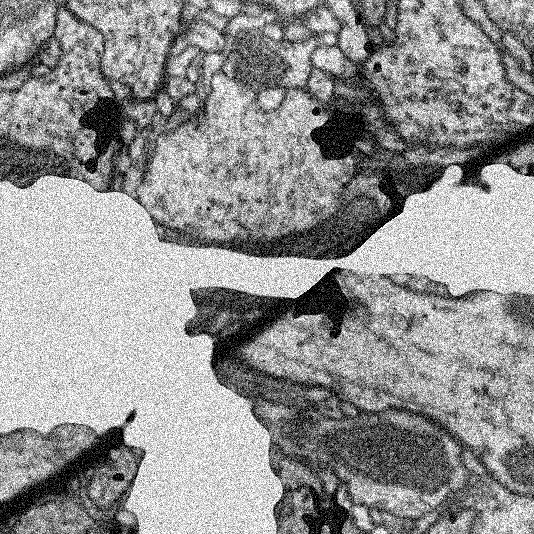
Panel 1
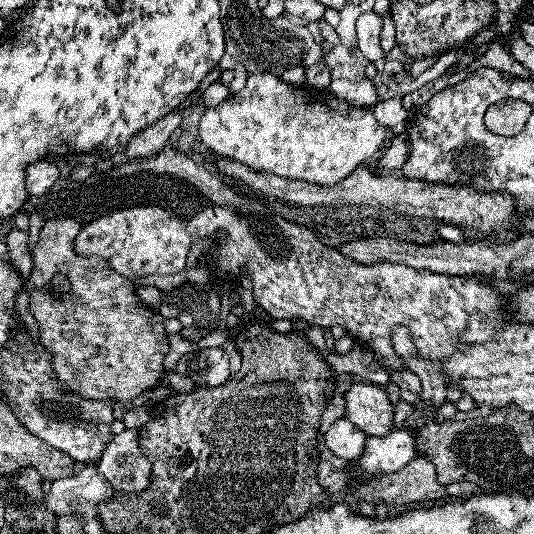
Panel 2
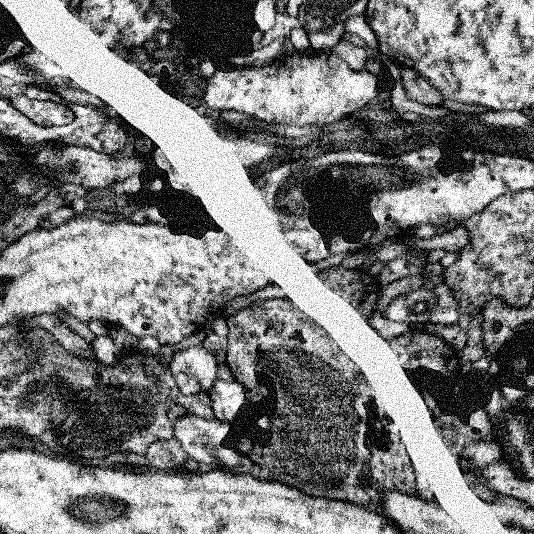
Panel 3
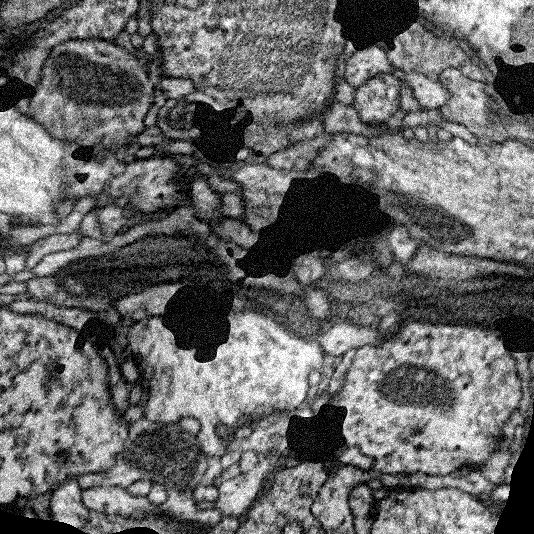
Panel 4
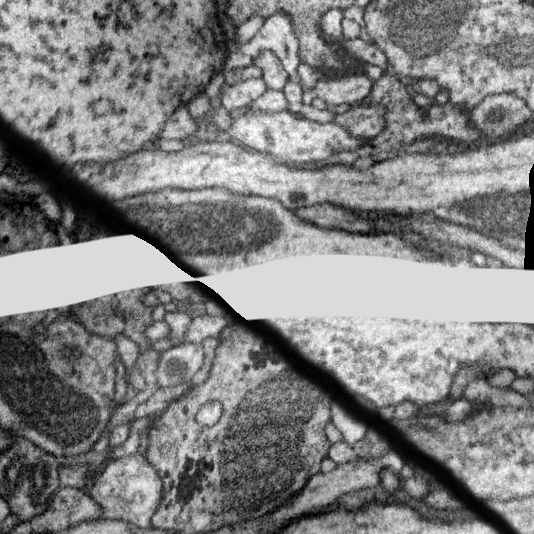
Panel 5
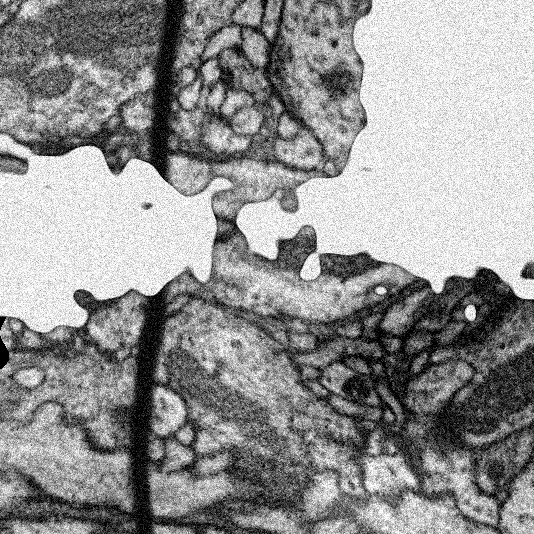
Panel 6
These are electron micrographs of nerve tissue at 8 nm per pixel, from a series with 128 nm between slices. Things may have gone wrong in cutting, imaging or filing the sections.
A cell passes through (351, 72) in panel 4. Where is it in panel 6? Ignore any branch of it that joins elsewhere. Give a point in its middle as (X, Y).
(163, 409)

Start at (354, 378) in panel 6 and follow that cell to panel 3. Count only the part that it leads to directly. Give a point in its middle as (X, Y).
(415, 306)

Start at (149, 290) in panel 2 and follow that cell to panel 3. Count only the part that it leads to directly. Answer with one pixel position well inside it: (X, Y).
(455, 240)

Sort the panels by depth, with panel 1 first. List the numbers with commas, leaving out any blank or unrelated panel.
1, 4, 2, 3, 5, 6

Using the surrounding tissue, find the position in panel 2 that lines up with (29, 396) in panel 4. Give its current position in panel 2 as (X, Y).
(136, 41)

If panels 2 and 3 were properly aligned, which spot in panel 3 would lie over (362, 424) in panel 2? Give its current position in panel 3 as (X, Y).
(202, 395)

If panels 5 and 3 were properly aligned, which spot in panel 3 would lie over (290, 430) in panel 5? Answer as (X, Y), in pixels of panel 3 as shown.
(288, 402)

